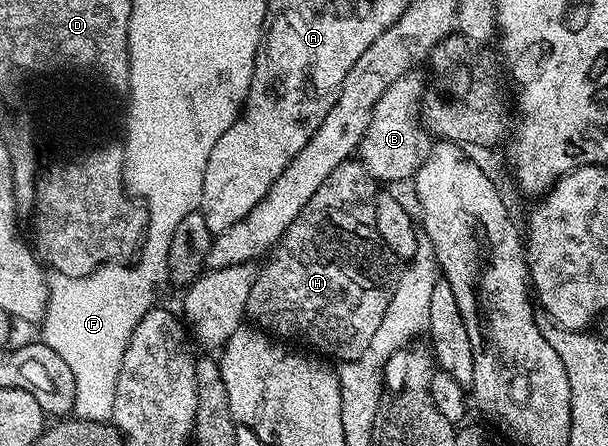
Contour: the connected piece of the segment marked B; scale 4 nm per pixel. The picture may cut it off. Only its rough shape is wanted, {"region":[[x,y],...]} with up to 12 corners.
{"region":[[403,74],[373,108],[358,161],[376,183],[414,179],[433,138],[425,82]]}

